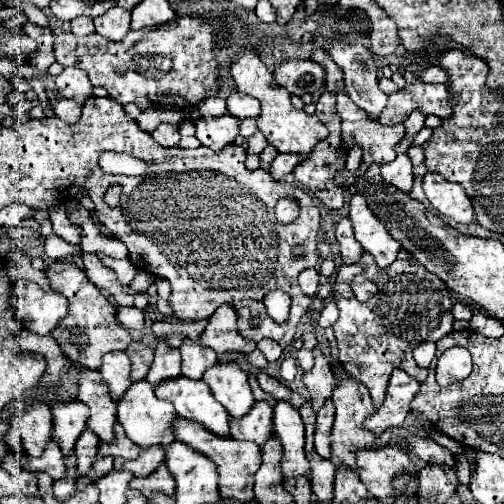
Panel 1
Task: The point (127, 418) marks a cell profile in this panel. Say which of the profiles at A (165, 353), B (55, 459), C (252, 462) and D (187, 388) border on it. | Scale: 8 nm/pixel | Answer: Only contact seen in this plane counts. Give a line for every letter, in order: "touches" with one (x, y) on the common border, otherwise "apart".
A: touches (149, 382)
B: apart
C: touches (174, 430)
D: touches (166, 400)

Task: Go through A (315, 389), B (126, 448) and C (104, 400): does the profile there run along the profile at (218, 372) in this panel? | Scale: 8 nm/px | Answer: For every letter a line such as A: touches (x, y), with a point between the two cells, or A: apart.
A: apart
B: apart
C: apart

